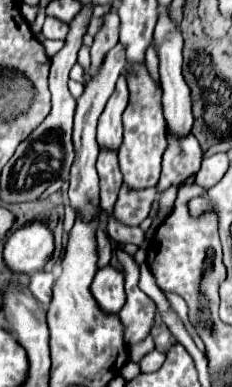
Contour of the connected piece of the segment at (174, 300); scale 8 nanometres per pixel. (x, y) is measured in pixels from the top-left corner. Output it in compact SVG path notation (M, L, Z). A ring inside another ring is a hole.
M165 293L167 295L167 301L169 301L169 305L171 305L171 309L183 319L183 323L185 323L185 327L187 327L187 305L185 305L185 301L183 301L183 297L179 297L177 293Z

